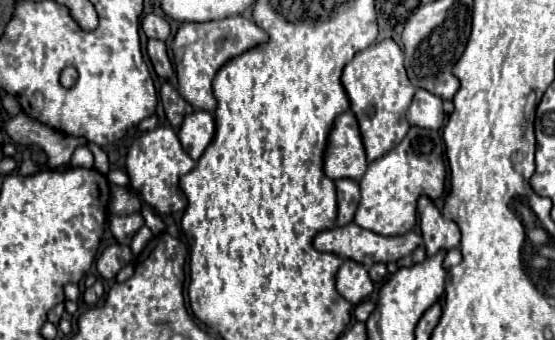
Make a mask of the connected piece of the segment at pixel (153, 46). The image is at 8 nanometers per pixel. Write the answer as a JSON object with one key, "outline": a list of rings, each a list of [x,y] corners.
{"outline":[[[149,40],[147,54],[149,54],[153,70],[155,70],[155,74],[159,78],[171,78],[173,76],[173,66],[171,66],[171,60],[167,56],[165,42],[161,42],[161,40]]]}

